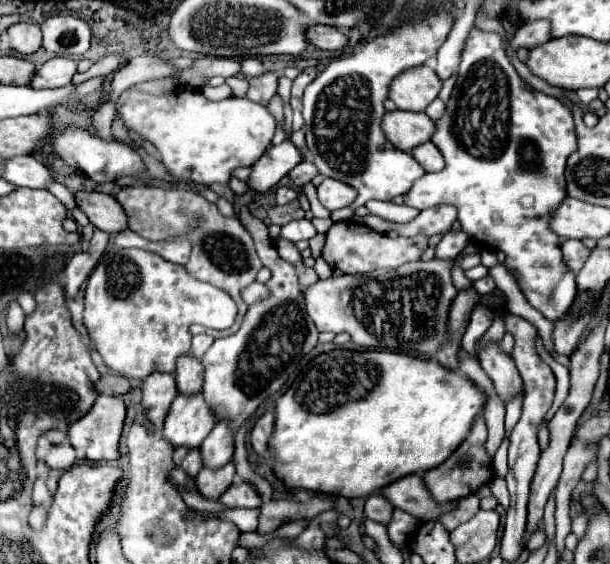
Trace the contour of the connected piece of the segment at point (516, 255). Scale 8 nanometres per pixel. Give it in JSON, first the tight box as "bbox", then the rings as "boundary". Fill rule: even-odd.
{"bbox":[404,30,576,320],"boundary":[[[474,30],[466,40],[462,62],[458,68],[458,80],[452,96],[446,104],[448,116],[440,116],[432,142],[444,156],[444,170],[436,174],[424,174],[414,182],[414,188],[404,196],[404,204],[416,210],[426,210],[438,204],[454,204],[460,210],[458,218],[462,230],[476,242],[486,242],[492,250],[506,252],[506,268],[518,272],[518,286],[526,300],[550,320],[562,320],[570,312],[576,298],[574,274],[562,262],[560,240],[548,228],[548,220],[556,206],[566,198],[564,168],[568,156],[576,150],[574,118],[568,106],[558,98],[552,98],[540,90],[528,86],[514,66],[510,64],[502,36],[498,32]]]}

